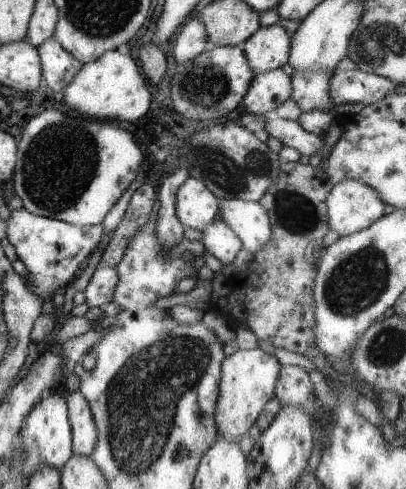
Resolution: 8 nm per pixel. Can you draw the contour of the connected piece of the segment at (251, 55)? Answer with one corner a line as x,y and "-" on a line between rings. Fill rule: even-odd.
278,24
260,26
241,44
251,72
262,73
283,66
289,59
291,36

